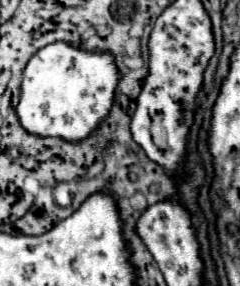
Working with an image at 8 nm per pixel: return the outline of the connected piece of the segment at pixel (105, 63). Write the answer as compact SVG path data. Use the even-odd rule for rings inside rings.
M53 42L37 50L23 72L21 100L17 116L27 134L41 138L61 138L73 144L89 138L109 116L121 70L111 52L73 48L65 42Z

